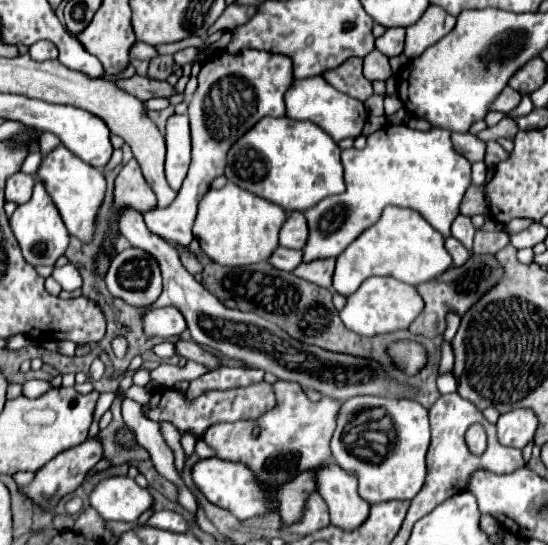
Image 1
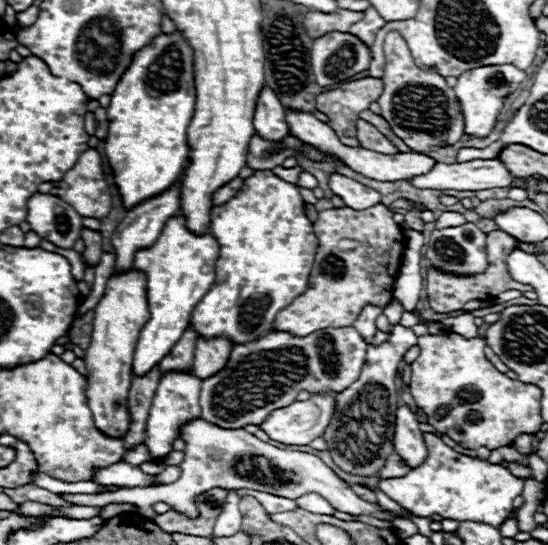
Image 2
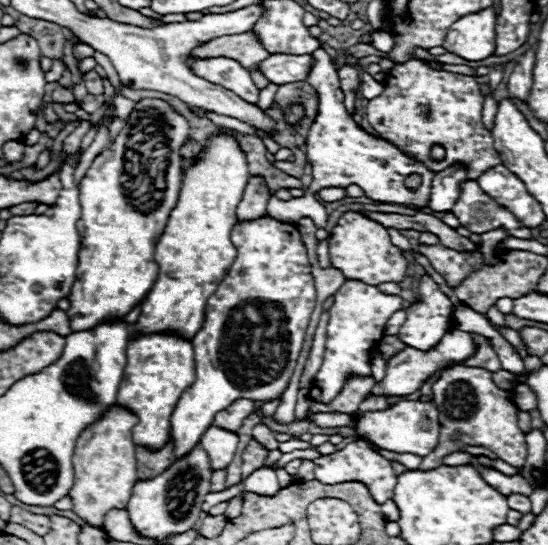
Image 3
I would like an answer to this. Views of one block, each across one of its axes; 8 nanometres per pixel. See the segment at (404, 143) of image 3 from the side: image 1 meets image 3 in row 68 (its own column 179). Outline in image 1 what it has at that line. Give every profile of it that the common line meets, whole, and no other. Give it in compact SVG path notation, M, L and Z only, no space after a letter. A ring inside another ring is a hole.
M268 382L262 384L252 384L246 388L230 388L230 390L208 390L202 396L190 400L184 396L184 392L176 390L176 388L166 388L166 386L158 386L152 390L152 398L142 406L144 416L150 420L158 420L158 422L170 422L178 428L180 436L184 434L204 434L206 428L218 424L218 422L238 422L238 420L252 420L258 422L260 416L264 416L266 412L270 412L270 408L274 408L276 404L276 396L274 396L274 388Z

